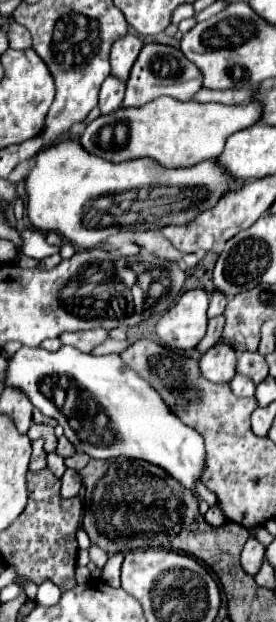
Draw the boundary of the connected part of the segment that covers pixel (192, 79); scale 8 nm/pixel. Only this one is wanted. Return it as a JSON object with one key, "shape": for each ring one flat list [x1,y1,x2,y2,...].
{"shape":[[148,43,142,47,132,71,130,79,126,83,126,97,124,97,124,107,142,107,148,101,154,101,162,95,180,99,180,101,190,101,194,95,202,89,204,75,200,69,180,53,180,49,170,47,170,45,160,45,160,43]]}

